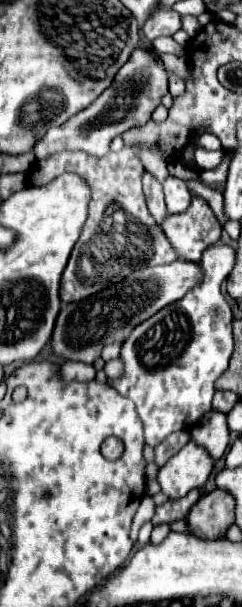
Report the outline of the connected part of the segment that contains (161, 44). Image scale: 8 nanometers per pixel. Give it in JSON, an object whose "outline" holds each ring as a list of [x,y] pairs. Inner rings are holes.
{"outline":[[[157,38],[157,40],[153,40],[153,48],[157,52],[173,52],[177,56],[185,56],[185,48],[179,46],[173,38]]]}

